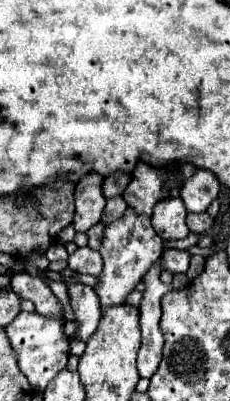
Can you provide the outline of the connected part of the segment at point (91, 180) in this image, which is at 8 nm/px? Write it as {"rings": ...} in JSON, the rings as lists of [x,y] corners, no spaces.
{"rings":[[[88,174],[76,184],[76,214],[72,226],[76,232],[88,232],[94,224],[100,222],[102,210],[106,206],[106,198],[102,194],[102,176]]]}

